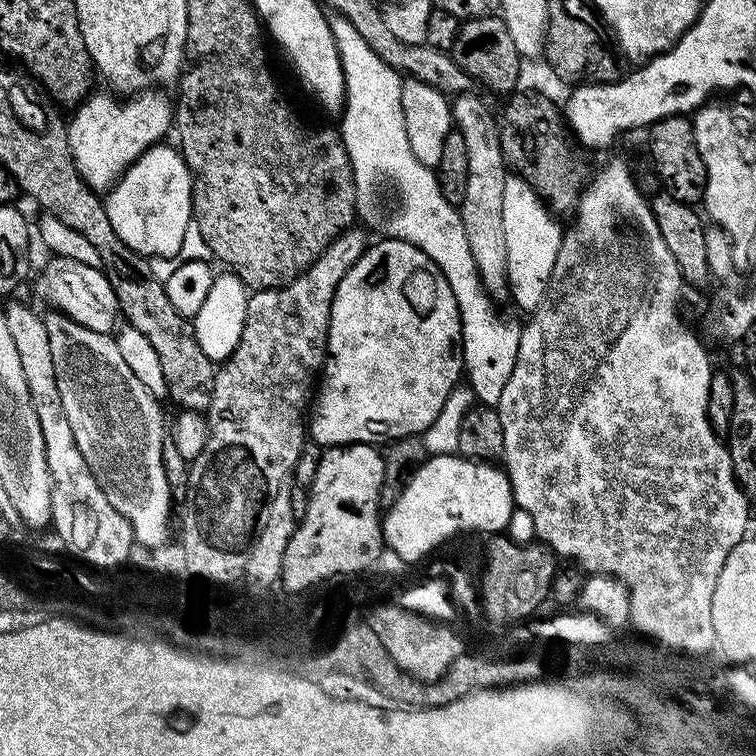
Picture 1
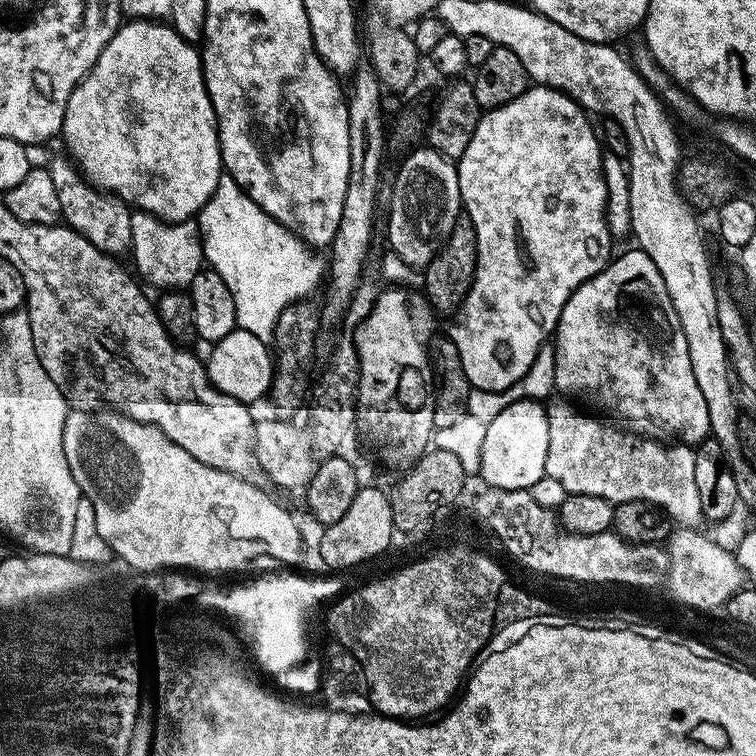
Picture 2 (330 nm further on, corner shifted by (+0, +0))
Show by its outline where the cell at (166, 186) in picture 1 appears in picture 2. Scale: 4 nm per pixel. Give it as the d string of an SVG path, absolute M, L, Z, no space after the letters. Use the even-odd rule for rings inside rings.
M132 18L121 23L120 29L106 42L102 54L94 62L92 71L81 80L80 85L70 94L70 102L66 102L66 114L64 115L64 127L62 129L62 141L69 148L71 159L77 168L84 173L95 188L102 192L110 192L117 199L133 209L148 213L157 220L179 222L193 219L206 206L207 200L215 192L219 178L222 175L222 161L220 159L220 135L216 129L216 115L214 106L208 97L208 91L204 85L204 65L201 53L197 45L191 40L183 40L171 23L147 18Z

